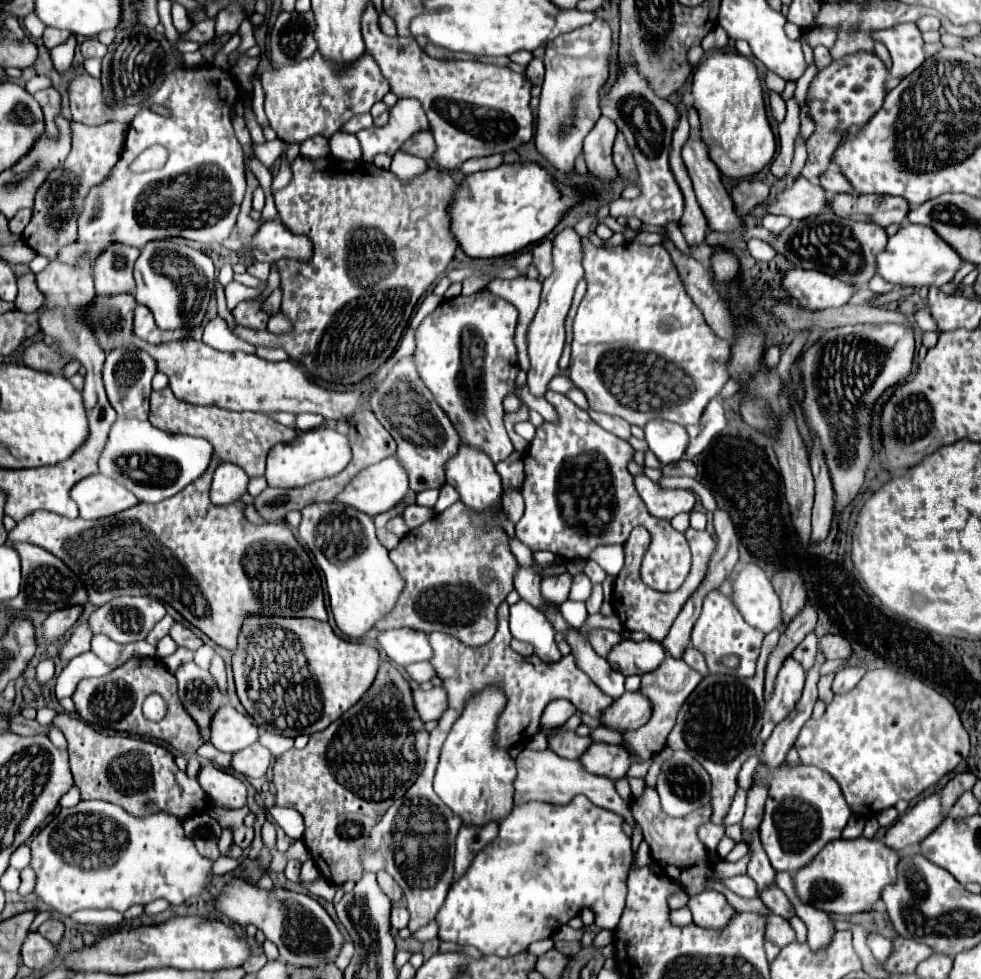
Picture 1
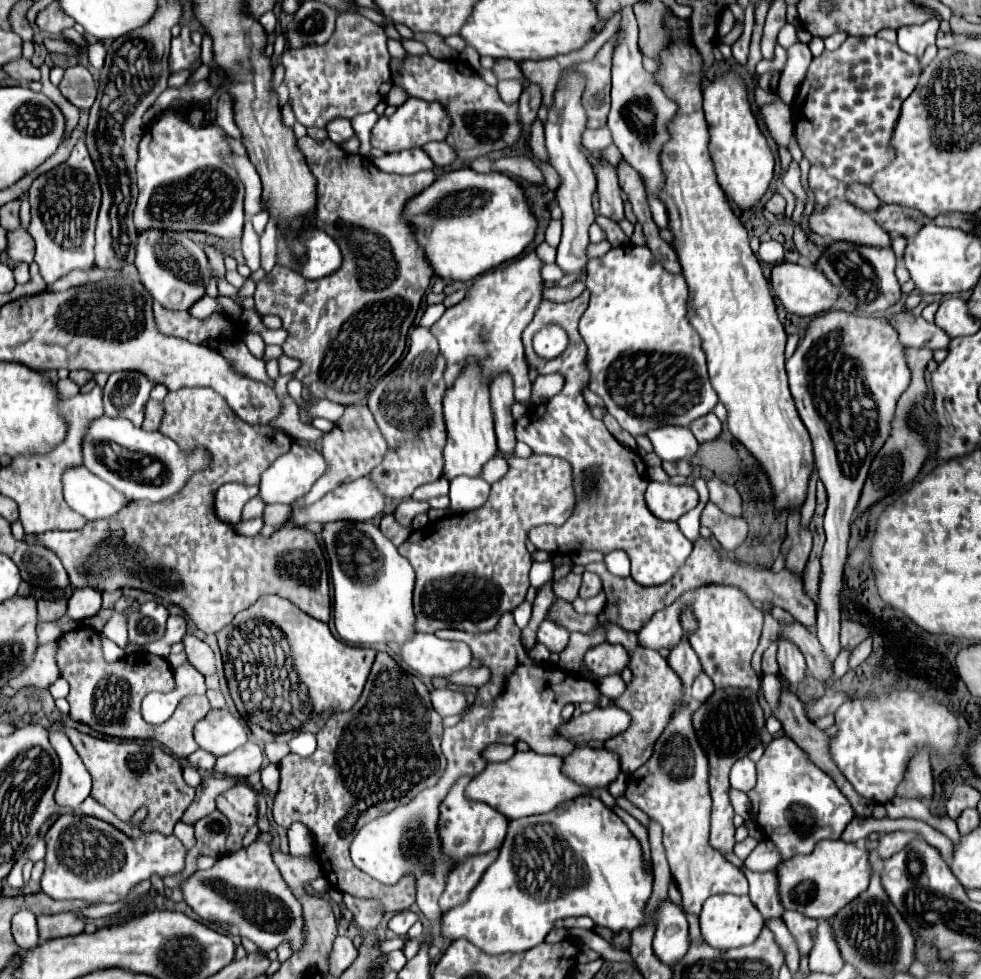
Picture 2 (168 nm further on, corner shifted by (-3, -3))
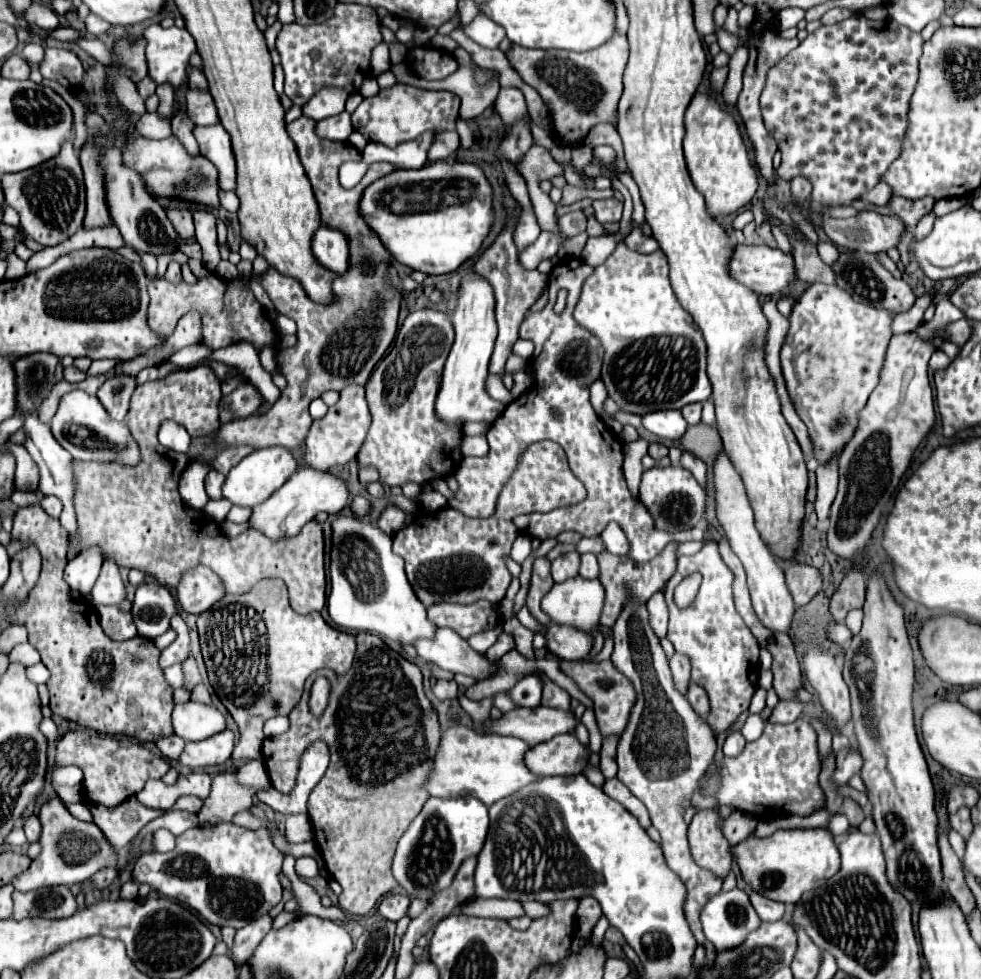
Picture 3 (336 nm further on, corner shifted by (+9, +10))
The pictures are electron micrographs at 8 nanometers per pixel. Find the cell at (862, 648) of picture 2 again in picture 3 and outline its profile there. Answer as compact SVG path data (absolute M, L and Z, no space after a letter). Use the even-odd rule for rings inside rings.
M853 609L853 611L849 611L849 615L845 619L845 625L851 629L853 635L857 635L859 629L861 629L861 621L863 621L863 611L861 609Z

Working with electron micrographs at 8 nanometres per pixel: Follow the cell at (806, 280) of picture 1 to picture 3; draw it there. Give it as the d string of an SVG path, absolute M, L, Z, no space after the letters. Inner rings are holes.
M737 245L731 259L731 275L757 295L787 293L797 277L795 261L769 245Z

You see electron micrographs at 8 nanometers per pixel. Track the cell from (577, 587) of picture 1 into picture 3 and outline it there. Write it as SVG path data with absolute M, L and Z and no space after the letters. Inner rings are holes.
M587 553L587 555L581 555L581 569L579 569L579 575L583 579L595 579L599 573L599 567L597 567L597 559L595 555Z

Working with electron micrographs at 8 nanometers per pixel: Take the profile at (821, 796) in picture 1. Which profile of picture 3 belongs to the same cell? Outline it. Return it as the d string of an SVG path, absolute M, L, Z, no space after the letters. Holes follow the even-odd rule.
M797 719L795 723L779 725L779 723L765 723L763 735L757 741L745 745L739 759L723 759L723 785L715 795L721 805L731 805L745 813L763 815L799 815L809 817L811 813L825 809L827 799L823 789L819 787L819 773L821 773L821 759L817 751L817 735L813 727L805 719Z

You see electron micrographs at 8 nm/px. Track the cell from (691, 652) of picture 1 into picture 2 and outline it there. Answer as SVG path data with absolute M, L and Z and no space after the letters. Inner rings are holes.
M703 672L703 674L697 676L697 680L695 680L693 688L691 688L691 698L693 698L697 704L703 704L703 700L707 700L707 696L711 696L713 690L715 690L715 688L713 688L711 678Z

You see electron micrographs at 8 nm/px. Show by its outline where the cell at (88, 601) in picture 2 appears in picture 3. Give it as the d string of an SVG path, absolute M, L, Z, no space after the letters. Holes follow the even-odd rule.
M91 547L91 551L79 553L75 559L71 559L65 567L65 581L71 591L89 593L99 577L103 565L103 557L99 555L97 547Z

